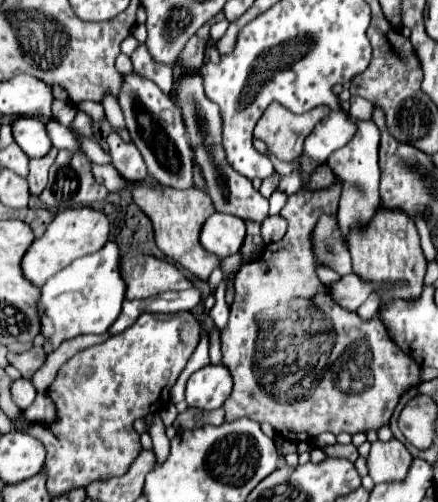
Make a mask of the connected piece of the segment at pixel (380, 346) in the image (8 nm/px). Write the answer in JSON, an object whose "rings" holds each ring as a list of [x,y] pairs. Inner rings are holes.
{"rings":[[[337,179],[337,183],[333,185],[333,187],[329,187],[329,189],[323,189],[323,191],[297,191],[297,193],[293,193],[289,199],[287,199],[287,203],[285,203],[285,207],[281,209],[281,215],[289,221],[289,229],[287,229],[287,233],[285,233],[285,237],[281,239],[281,241],[277,241],[277,243],[269,243],[265,249],[263,249],[263,255],[259,257],[259,259],[255,259],[255,261],[251,261],[251,263],[245,263],[241,269],[239,269],[239,273],[237,273],[237,277],[234,280],[234,301],[233,305],[231,305],[231,317],[229,317],[229,325],[227,325],[227,329],[221,333],[221,351],[223,351],[223,365],[225,367],[229,367],[229,371],[231,371],[231,375],[233,375],[233,381],[235,381],[235,385],[233,385],[233,393],[229,395],[229,399],[225,401],[225,405],[223,405],[223,409],[225,409],[225,421],[235,421],[235,419],[239,419],[239,417],[249,417],[249,419],[255,419],[257,423],[263,423],[263,421],[267,421],[267,423],[271,423],[273,427],[275,427],[275,431],[279,433],[279,435],[283,435],[285,439],[295,439],[295,441],[307,441],[307,439],[315,439],[319,433],[323,433],[323,431],[329,431],[329,433],[333,433],[333,435],[339,435],[339,433],[349,433],[349,435],[355,435],[355,433],[367,433],[367,431],[379,431],[383,425],[387,425],[389,423],[389,419],[391,419],[391,415],[393,415],[393,409],[395,409],[395,405],[399,403],[399,397],[401,397],[401,393],[403,391],[407,391],[407,389],[413,389],[413,387],[417,387],[419,383],[421,383],[421,369],[419,369],[419,365],[417,363],[411,363],[411,359],[391,341],[391,337],[387,335],[387,329],[383,327],[383,323],[379,321],[379,319],[361,319],[357,313],[353,313],[353,311],[347,311],[347,309],[343,309],[343,307],[339,307],[337,303],[333,303],[333,301],[325,301],[325,297],[321,297],[321,299],[317,299],[315,295],[323,295],[323,293],[319,293],[317,289],[321,289],[323,285],[321,285],[321,281],[317,279],[317,275],[315,275],[315,267],[319,265],[319,261],[313,257],[313,243],[311,243],[311,233],[313,233],[313,227],[315,227],[315,223],[317,223],[317,219],[323,215],[323,213],[329,213],[329,215],[335,215],[337,213],[337,203],[339,203],[339,195],[341,195],[341,181]],[[259,379],[265,379],[265,383],[283,383],[283,401],[277,401],[265,387],[263,387],[263,383],[259,381]]]}

